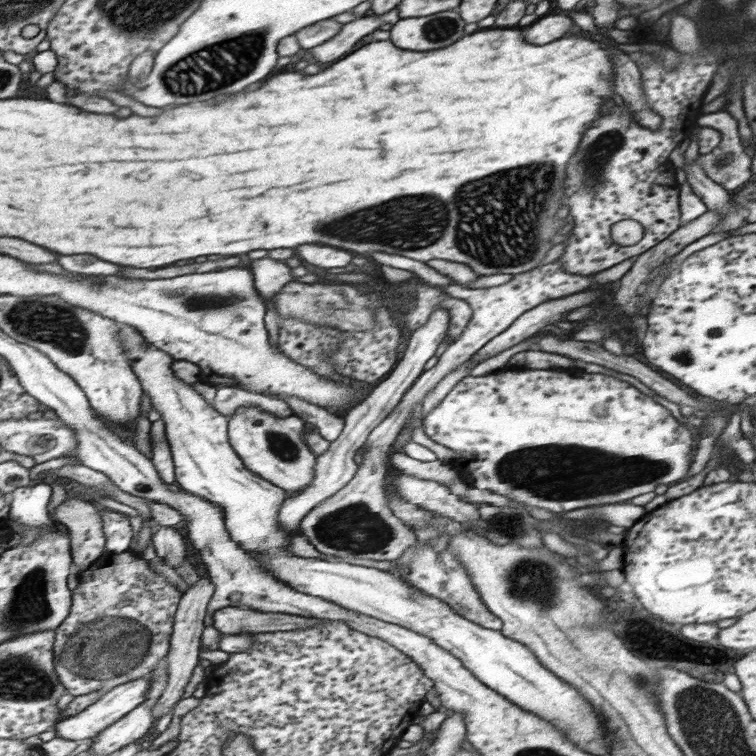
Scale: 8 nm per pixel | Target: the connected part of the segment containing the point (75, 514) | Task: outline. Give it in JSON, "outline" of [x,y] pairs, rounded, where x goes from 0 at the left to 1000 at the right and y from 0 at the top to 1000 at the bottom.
{"outline":[[[94,657],[79,667],[74,675],[75,681],[87,693],[97,696],[97,701],[91,704],[95,714],[98,753],[111,755],[132,743],[139,737],[140,709],[136,697],[132,694],[131,675],[123,669],[122,661],[112,663],[112,660]]]}

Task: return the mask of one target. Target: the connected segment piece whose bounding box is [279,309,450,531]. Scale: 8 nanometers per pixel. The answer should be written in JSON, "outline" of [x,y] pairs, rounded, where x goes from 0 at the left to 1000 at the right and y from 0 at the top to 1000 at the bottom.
{"outline":[[[578,409],[570,413],[567,423],[562,429],[554,431],[550,437],[542,438],[538,443],[537,463],[528,480],[522,481],[524,485],[515,492],[515,497],[509,503],[503,503],[501,508],[495,509],[470,537],[451,549],[454,556],[452,569],[443,582],[435,585],[433,595],[419,603],[419,610],[414,616],[411,638],[396,649],[380,651],[380,659],[374,660],[374,667],[369,671],[369,693],[373,694],[374,701],[384,702],[394,698],[394,693],[409,675],[464,635],[472,622],[467,608],[470,595],[480,590],[485,575],[522,540],[528,528],[533,525],[533,520],[544,512],[549,501],[561,491],[560,483],[565,476],[574,471],[575,464],[585,460],[581,454],[590,448],[589,439],[593,438],[594,431],[595,419],[589,410]]]}

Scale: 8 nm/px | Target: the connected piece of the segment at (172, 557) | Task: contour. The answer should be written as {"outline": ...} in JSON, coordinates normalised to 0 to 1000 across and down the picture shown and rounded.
{"outline":[[[216,696],[204,706],[202,716],[208,733],[229,753],[247,742],[253,742],[253,733],[247,733],[247,713],[237,706],[229,696]]]}

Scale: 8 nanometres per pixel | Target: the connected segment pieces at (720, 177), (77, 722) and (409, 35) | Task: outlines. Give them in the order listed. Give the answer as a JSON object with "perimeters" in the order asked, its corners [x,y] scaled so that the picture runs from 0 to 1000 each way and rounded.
{"perimeters":[[[[950,146],[939,149],[927,151],[919,161],[919,167],[935,167],[948,172],[952,177],[952,187],[940,201],[926,204],[919,210],[930,225],[930,230],[954,245],[956,250],[966,254],[976,251],[985,241],[995,235],[993,204],[980,189],[975,177],[975,164],[972,157],[960,147]]],[[[189,896],[146,913],[140,919],[134,922],[131,927],[114,937],[102,947],[91,947],[85,950],[74,958],[71,962],[74,976],[82,979],[99,980],[112,979],[112,976],[126,976],[134,967],[142,964],[147,959],[151,959],[155,954],[160,952],[167,944],[171,944],[175,939],[179,939],[183,934],[187,934],[192,926],[194,926],[194,915],[200,913],[200,896]]],[[[602,13],[578,16],[573,21],[526,25],[515,42],[515,56],[533,66],[575,66],[599,58],[612,48],[612,26]]]]}

